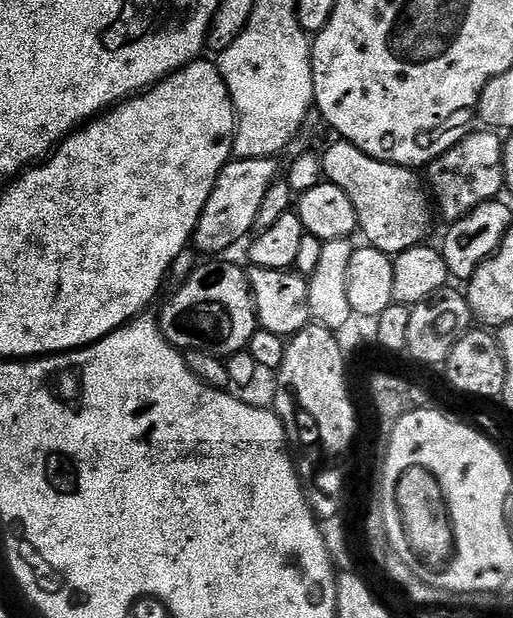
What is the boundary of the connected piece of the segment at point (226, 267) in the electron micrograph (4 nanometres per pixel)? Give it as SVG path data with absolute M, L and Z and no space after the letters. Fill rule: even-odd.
M215 260L212 266L199 266L183 282L183 287L157 314L159 331L169 344L180 352L196 350L226 360L237 352L248 349L257 329L255 301L244 267Z

